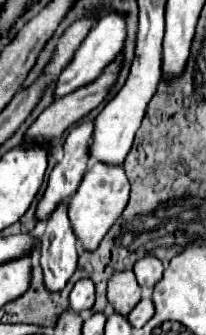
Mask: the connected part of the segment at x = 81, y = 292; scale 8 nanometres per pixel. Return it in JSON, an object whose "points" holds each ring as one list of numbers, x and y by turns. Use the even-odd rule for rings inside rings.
{"points":[[80,279,70,291,70,307,74,311,90,311,94,305,94,283,92,279]]}

